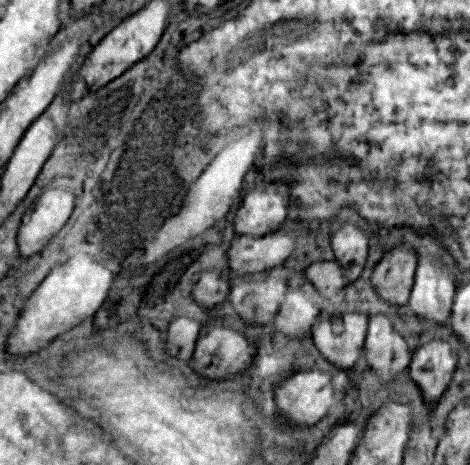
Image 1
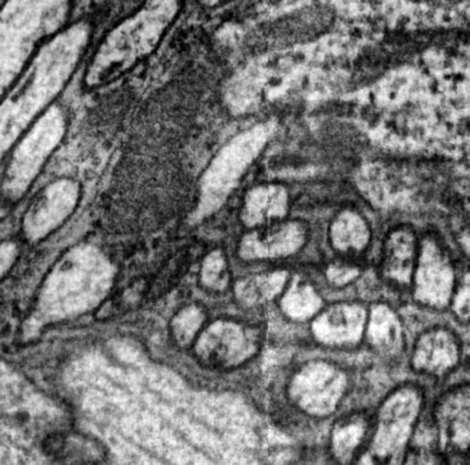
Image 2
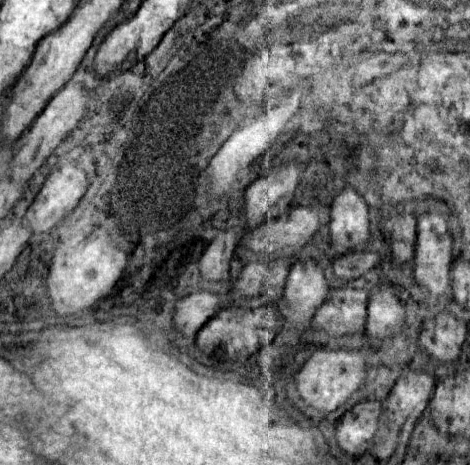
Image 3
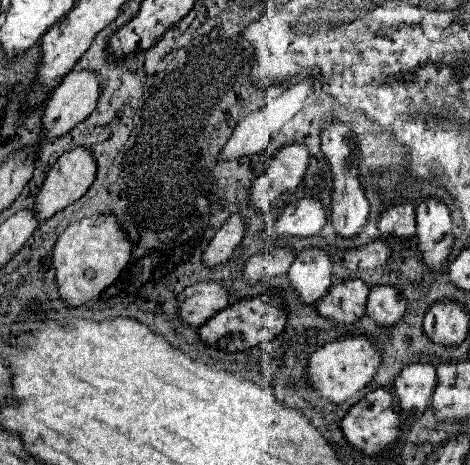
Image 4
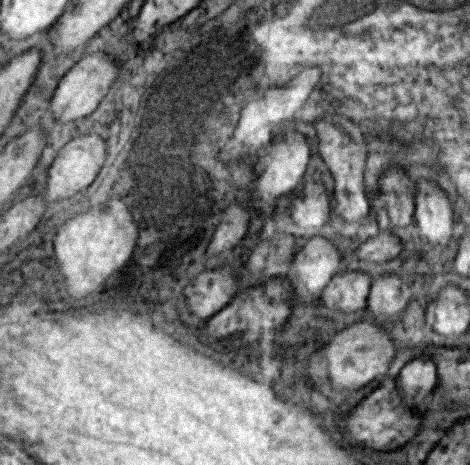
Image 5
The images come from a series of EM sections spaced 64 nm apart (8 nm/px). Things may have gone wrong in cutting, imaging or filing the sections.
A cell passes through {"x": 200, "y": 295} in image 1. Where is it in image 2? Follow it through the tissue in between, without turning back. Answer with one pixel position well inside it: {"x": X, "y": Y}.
{"x": 214, "y": 269}

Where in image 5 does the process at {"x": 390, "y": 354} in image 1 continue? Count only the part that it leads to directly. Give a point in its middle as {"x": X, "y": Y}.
{"x": 390, "y": 293}

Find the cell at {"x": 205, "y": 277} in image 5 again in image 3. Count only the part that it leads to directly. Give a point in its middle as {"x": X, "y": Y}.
{"x": 192, "y": 312}

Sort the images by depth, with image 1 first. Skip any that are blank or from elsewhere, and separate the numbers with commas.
1, 2, 3, 4, 5

